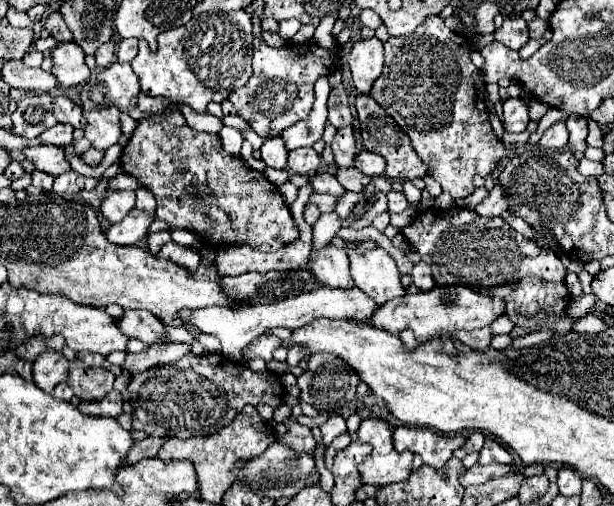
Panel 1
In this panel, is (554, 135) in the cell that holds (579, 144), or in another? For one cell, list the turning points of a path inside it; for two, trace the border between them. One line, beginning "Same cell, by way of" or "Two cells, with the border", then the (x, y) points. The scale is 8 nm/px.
Two cells, with the border (565, 122), (569, 133), (568, 147)

